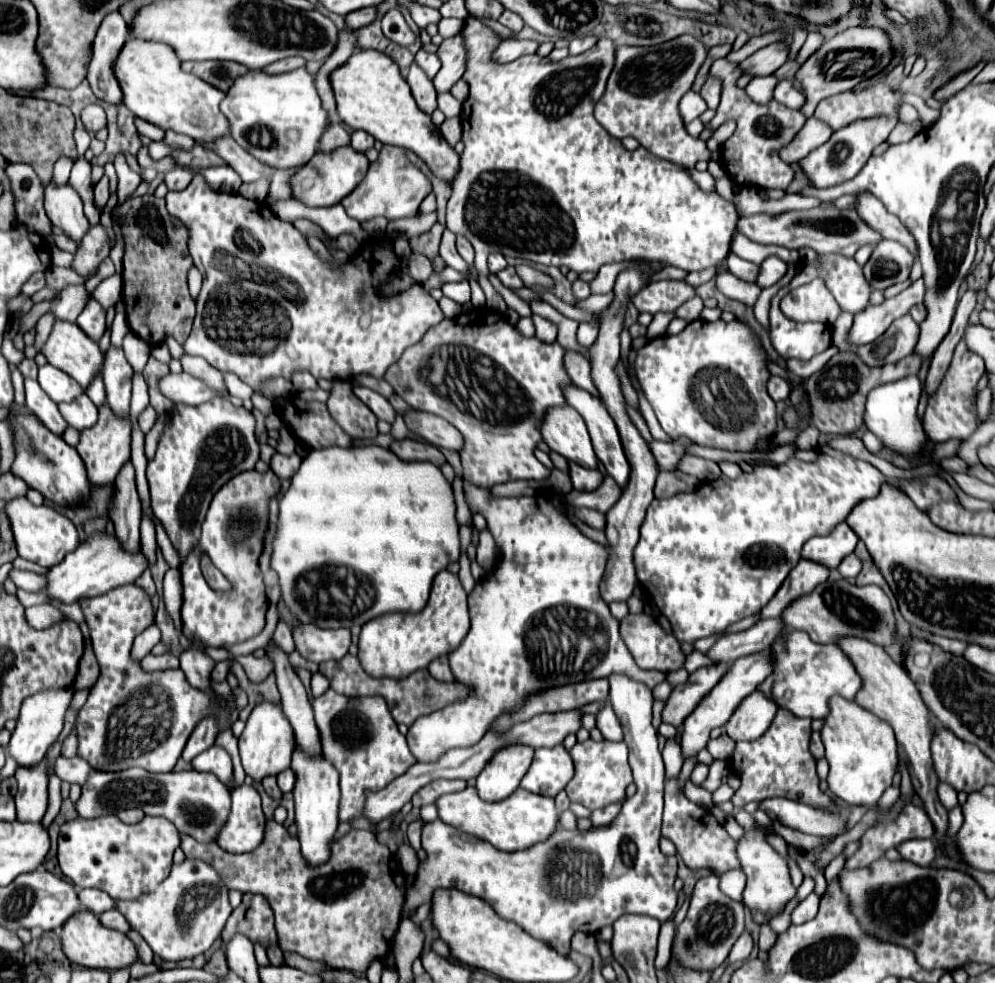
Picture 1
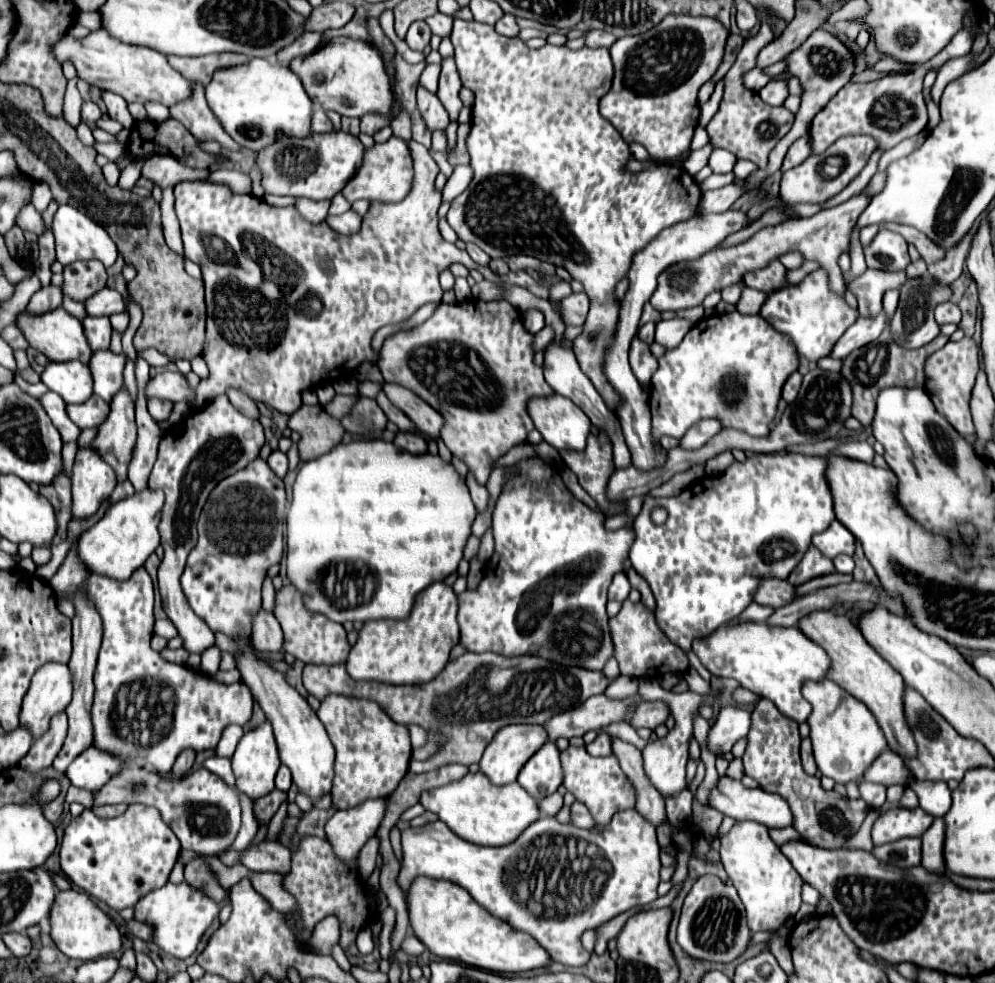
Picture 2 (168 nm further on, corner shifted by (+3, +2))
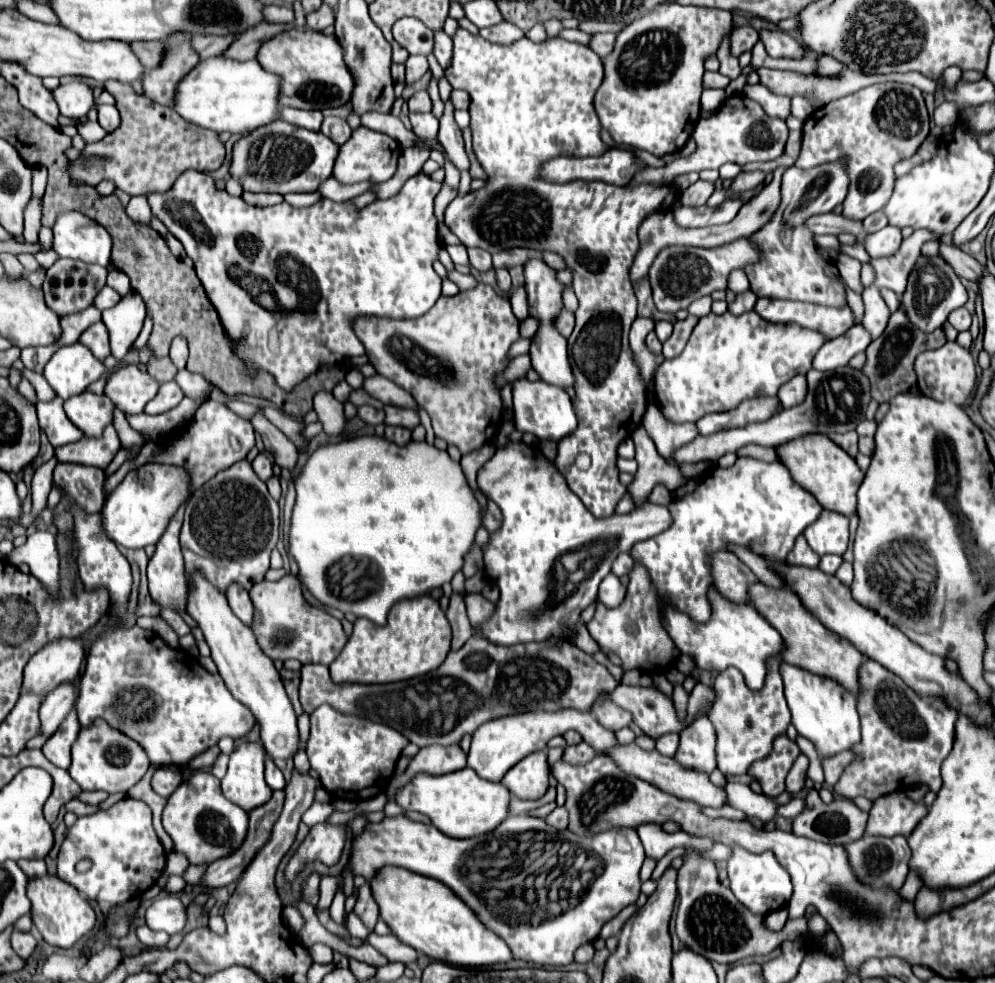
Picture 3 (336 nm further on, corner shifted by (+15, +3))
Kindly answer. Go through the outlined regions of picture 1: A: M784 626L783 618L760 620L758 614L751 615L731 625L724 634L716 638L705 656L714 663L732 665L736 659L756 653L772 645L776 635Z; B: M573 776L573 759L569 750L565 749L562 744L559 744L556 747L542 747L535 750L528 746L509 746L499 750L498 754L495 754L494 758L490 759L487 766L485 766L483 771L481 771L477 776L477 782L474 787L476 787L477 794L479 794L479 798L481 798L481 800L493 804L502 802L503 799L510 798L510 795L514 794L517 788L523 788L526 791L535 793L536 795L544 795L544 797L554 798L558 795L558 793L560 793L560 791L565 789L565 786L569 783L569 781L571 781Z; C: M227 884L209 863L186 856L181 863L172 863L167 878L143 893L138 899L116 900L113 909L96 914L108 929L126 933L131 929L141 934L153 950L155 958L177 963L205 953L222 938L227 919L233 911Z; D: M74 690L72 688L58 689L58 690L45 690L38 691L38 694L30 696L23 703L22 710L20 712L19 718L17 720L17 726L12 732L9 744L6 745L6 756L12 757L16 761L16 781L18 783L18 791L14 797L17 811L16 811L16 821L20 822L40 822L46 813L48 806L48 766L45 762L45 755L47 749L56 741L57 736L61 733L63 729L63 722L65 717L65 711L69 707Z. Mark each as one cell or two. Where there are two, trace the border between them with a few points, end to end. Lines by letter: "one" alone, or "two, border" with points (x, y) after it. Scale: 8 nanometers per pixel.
A: two, border (759, 620), (746, 629), (724, 634)
B: two, border (534, 750), (532, 760), (520, 779), (520, 787)
C: two, border (114, 909), (123, 915), (132, 928)
D: two, border (44, 761), (36, 768), (31, 769), (17, 766)

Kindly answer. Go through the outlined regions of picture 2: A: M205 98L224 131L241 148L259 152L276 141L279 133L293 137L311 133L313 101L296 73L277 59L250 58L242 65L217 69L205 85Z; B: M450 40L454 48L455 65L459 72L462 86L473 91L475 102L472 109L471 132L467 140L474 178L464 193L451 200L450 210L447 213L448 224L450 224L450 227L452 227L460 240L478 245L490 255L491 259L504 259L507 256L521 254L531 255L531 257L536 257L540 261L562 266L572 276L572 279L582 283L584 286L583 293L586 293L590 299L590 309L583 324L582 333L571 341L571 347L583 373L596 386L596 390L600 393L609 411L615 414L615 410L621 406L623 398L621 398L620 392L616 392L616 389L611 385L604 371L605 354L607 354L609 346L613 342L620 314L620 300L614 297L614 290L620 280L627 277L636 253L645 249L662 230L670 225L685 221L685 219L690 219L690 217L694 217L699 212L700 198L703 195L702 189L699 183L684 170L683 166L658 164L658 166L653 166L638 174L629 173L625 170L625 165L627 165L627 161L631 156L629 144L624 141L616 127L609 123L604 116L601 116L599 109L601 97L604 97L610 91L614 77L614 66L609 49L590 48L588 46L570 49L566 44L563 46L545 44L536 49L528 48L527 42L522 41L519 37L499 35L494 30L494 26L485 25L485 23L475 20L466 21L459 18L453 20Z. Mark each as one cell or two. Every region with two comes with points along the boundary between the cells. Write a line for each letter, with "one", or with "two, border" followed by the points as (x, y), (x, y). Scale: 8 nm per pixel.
A: one
B: one

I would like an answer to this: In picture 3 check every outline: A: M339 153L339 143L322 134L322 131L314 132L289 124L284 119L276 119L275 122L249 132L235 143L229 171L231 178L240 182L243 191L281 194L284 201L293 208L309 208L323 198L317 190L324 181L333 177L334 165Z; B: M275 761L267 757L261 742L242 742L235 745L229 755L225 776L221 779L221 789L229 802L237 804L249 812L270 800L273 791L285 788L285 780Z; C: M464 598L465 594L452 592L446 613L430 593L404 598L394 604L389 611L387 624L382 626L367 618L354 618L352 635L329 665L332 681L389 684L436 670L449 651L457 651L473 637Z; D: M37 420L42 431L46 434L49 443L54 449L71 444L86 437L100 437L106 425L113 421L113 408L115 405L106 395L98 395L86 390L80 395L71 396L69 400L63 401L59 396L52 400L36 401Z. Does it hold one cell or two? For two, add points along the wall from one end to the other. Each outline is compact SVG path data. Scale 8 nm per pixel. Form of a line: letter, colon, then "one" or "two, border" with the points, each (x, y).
A: two, border (316, 191), (288, 192), (283, 195)
B: two, border (267, 757), (264, 760), (264, 780), (273, 790)
C: two, border (445, 613), (451, 634), (450, 650)
D: two, border (63, 401), (62, 408), (65, 415), (84, 435)

